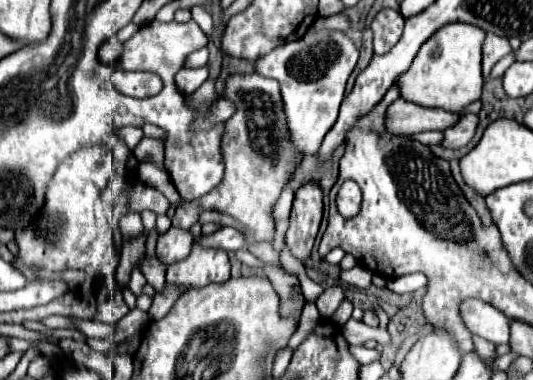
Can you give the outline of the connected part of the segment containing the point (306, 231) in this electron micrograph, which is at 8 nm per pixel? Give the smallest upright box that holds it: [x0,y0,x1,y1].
[286,183,322,261]

